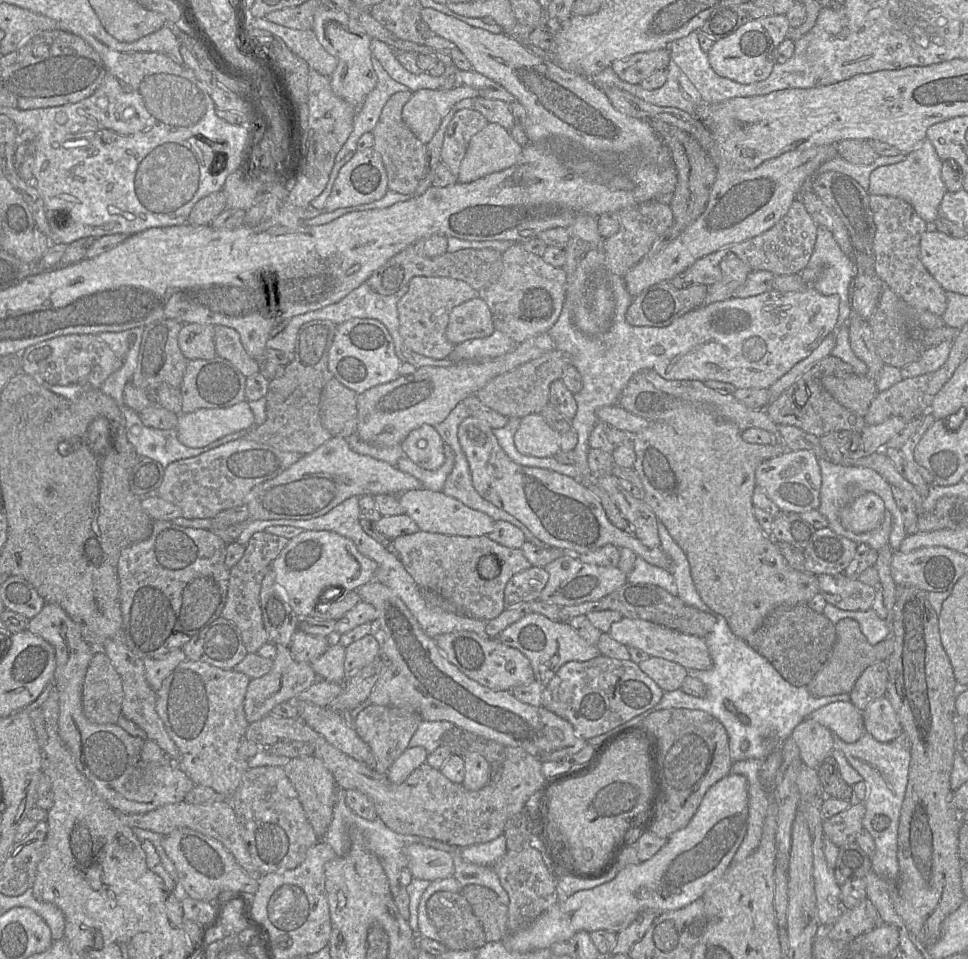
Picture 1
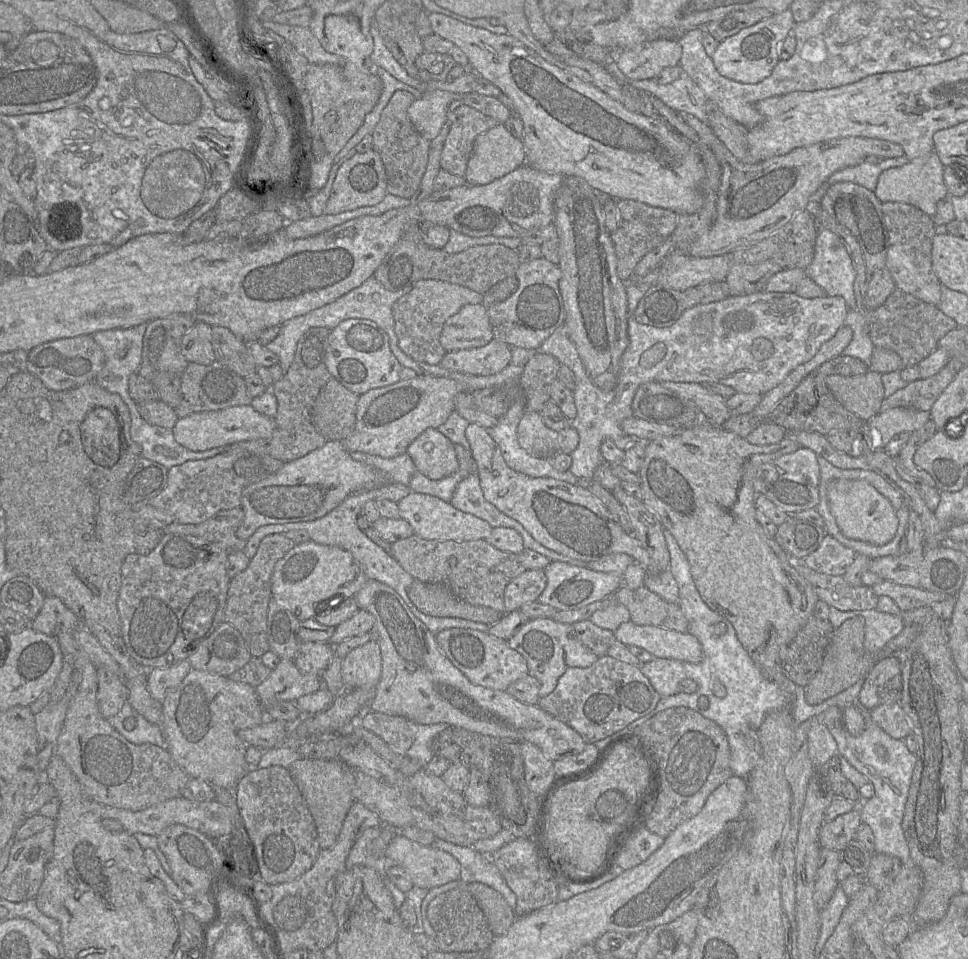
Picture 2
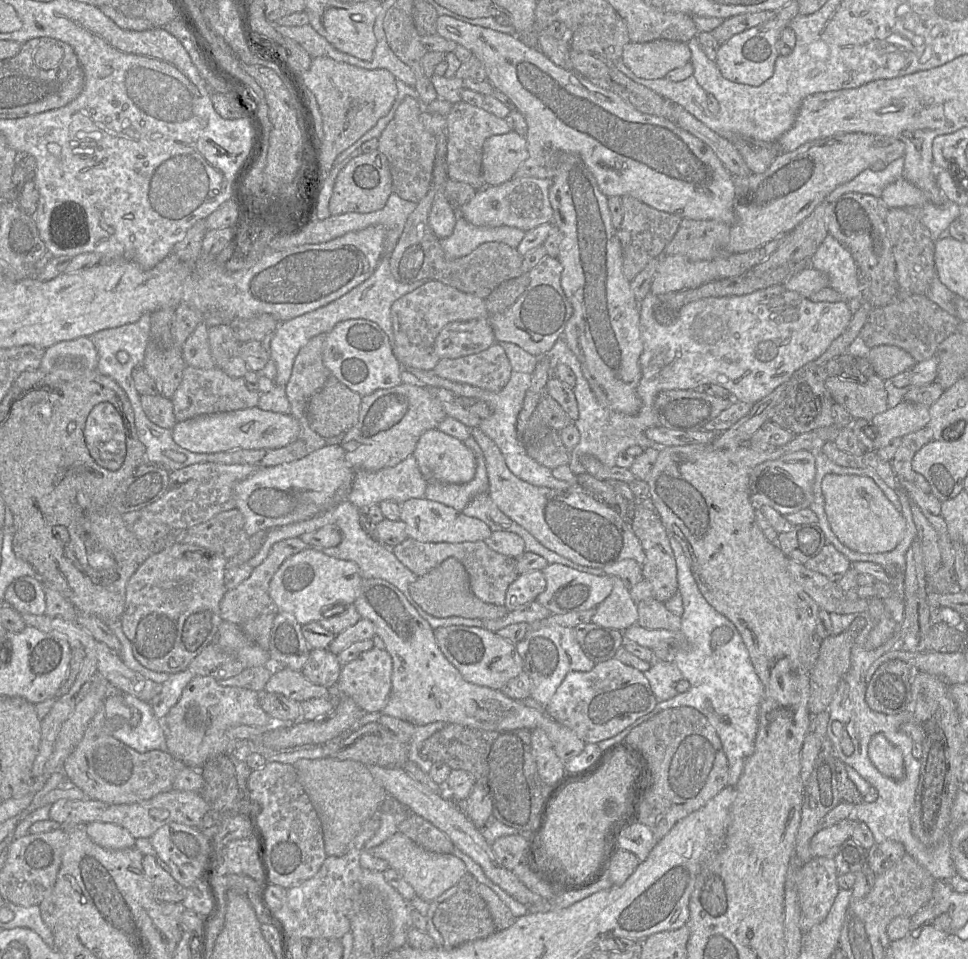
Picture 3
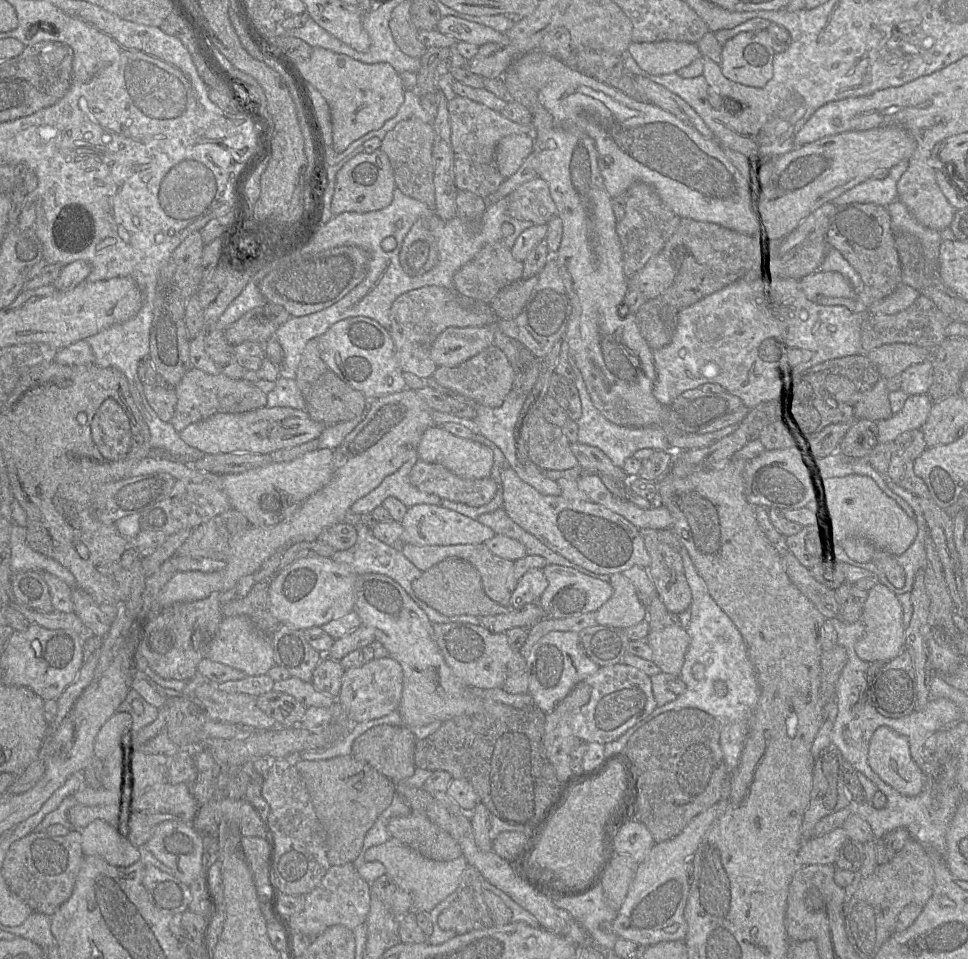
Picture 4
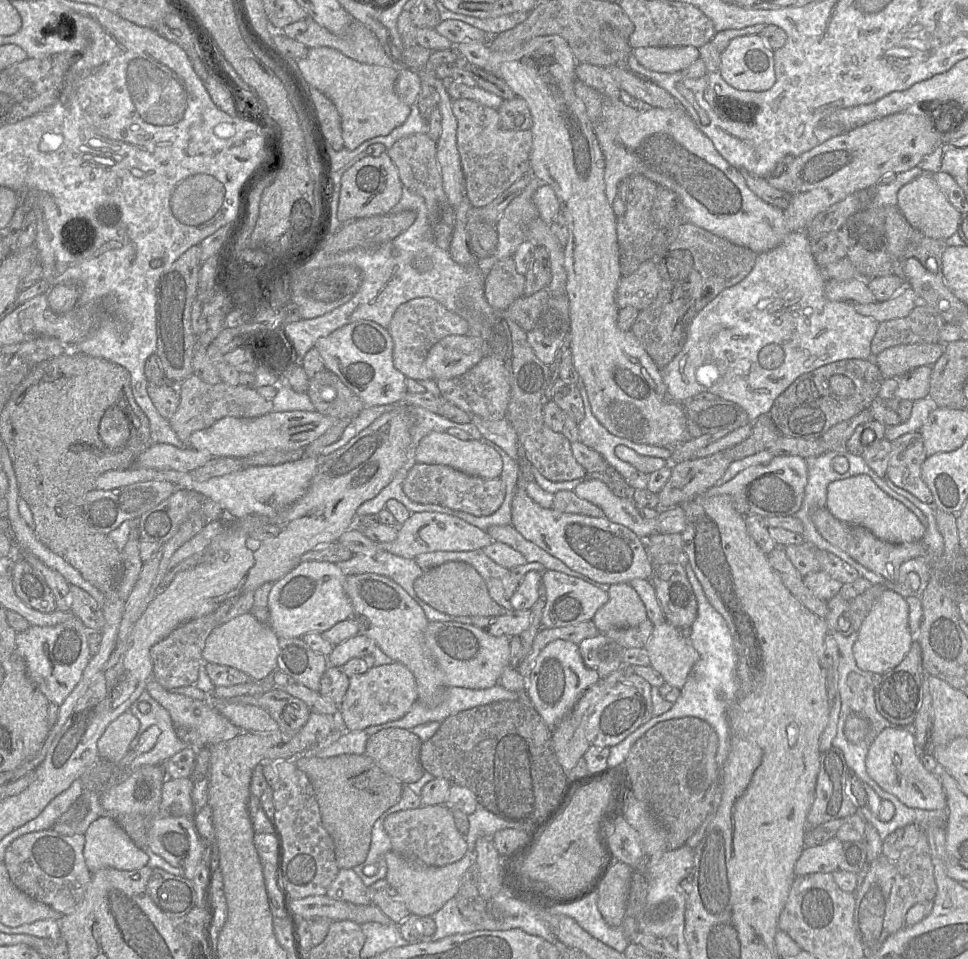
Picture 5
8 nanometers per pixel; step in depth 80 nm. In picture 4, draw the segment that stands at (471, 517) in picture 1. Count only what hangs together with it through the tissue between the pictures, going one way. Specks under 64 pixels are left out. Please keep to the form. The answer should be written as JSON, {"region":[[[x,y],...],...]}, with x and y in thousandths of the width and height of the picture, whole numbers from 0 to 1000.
{"region":[[[432,526],[420,531],[415,542],[416,556],[412,568],[426,567],[429,569],[465,569],[473,567],[500,567],[507,562],[511,556],[503,548],[479,538],[466,531],[445,527]]]}

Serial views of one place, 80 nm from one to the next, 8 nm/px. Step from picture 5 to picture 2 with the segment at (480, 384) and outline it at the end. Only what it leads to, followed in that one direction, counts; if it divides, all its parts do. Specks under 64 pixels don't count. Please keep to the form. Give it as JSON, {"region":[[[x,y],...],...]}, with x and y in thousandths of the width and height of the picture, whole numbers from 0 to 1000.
{"region":[[[509,352],[499,362],[461,367],[454,380],[471,388],[504,392],[518,388],[527,377],[528,361]]]}

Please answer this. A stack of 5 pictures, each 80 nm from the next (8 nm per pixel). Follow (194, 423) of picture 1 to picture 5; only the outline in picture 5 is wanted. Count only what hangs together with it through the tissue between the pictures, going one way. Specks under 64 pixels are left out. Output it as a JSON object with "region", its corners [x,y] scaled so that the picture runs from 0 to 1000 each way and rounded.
{"region":[[[280,429],[260,436],[233,434],[215,446],[199,450],[195,466],[215,470],[221,477],[253,478],[276,469],[305,469],[315,467],[334,454],[348,437],[326,429]]]}

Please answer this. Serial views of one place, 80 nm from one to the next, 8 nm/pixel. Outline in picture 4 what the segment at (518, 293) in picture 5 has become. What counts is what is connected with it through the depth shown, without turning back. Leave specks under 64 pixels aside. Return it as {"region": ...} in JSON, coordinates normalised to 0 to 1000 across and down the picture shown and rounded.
{"region":[[[519,253],[500,257],[493,266],[468,288],[468,301],[477,311],[487,311],[505,318],[511,308],[524,297],[537,292],[540,274],[530,269],[528,260]]]}

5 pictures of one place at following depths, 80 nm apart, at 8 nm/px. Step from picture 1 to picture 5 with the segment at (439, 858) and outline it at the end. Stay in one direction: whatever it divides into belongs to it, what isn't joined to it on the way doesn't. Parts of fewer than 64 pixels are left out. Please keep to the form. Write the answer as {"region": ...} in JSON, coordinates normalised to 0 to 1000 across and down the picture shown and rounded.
{"region":[[[406,886],[398,891],[400,901],[399,918],[423,949],[433,956],[445,955],[466,936],[470,935],[477,914],[489,901],[489,893],[483,889],[474,898],[457,904],[440,903],[421,897]]]}

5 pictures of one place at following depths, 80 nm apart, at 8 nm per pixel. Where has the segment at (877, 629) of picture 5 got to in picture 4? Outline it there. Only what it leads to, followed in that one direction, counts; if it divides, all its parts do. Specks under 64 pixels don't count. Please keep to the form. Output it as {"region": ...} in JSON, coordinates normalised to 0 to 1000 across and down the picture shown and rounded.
{"region":[[[905,607],[897,617],[897,625],[890,635],[893,650],[890,664],[883,673],[885,684],[895,690],[917,690],[927,685],[934,677],[935,653],[933,636],[927,620],[914,610]]]}

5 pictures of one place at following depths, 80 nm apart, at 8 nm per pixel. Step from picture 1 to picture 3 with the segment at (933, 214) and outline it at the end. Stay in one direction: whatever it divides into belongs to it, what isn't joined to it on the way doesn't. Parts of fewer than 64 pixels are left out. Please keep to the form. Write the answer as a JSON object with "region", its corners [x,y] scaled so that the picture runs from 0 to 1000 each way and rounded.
{"region":[[[933,185],[914,195],[910,208],[919,217],[949,217],[960,211],[955,200]]]}

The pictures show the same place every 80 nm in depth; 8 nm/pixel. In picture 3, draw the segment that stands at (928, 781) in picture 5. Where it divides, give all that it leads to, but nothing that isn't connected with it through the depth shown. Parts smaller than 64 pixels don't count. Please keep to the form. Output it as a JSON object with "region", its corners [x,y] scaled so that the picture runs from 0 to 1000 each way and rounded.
{"region":[[[906,764],[900,770],[897,787],[902,798],[910,807],[926,814],[934,812],[933,786],[913,765]]]}

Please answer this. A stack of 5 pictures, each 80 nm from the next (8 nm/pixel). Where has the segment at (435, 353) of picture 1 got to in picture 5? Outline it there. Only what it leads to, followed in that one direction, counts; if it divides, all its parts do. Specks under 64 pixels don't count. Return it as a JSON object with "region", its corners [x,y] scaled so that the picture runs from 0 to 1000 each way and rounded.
{"region":[[[445,310],[428,311],[414,317],[407,325],[400,343],[406,355],[407,382],[419,393],[431,397],[446,394],[439,374],[449,358],[464,349],[485,348],[485,338],[478,331],[464,324]]]}

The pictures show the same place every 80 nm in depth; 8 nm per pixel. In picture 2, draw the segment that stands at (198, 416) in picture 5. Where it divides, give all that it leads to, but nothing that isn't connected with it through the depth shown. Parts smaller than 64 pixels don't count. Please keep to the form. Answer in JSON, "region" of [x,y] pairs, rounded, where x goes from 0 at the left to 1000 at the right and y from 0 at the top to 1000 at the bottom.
{"region":[[[222,376],[218,381],[194,379],[186,404],[186,420],[181,425],[184,436],[196,432],[219,428],[229,428],[237,424],[258,422],[261,415],[256,411],[253,395]]]}

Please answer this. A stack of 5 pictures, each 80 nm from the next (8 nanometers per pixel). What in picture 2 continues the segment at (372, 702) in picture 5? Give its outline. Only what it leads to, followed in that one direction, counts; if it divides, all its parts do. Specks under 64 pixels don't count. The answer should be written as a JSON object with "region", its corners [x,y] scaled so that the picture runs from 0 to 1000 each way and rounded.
{"region":[[[383,666],[362,679],[353,689],[352,701],[357,717],[388,717],[395,701],[392,672]]]}

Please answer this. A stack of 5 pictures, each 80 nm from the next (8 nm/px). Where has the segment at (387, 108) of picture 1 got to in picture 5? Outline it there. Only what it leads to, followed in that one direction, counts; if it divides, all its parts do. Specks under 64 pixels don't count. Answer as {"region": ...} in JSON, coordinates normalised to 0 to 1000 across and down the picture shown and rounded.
{"region":[[[432,139],[410,146],[399,158],[411,176],[415,193],[437,205],[441,215],[444,247],[454,259],[464,261],[471,219],[464,212],[459,199],[457,184],[450,166],[450,156],[451,149],[441,139]]]}

